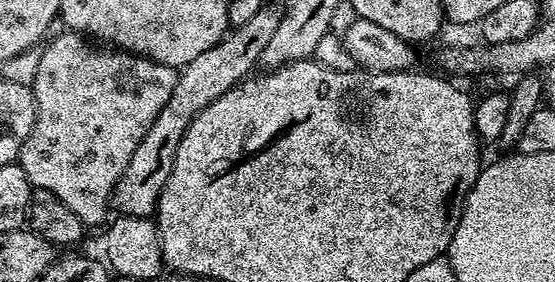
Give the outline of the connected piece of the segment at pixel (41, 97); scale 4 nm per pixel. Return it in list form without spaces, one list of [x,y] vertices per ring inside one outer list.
[[[66,30],[62,36],[52,37],[48,42],[49,45],[46,43],[41,48],[39,74],[35,74],[31,85],[37,107],[35,126],[31,130],[31,134],[27,134],[27,142],[23,142],[19,163],[33,188],[51,190],[51,194],[55,194],[55,198],[59,198],[59,202],[63,202],[63,206],[67,206],[67,210],[71,210],[71,214],[75,214],[81,220],[82,225],[98,224],[101,226],[106,223],[107,217],[110,215],[113,188],[127,170],[127,162],[131,162],[131,154],[135,154],[135,146],[139,146],[139,142],[143,142],[147,130],[151,130],[155,118],[159,118],[159,110],[163,110],[163,106],[167,106],[167,98],[171,98],[171,90],[175,90],[178,69],[148,60],[145,56],[138,56],[136,52],[126,52],[112,46],[98,46],[92,39],[72,30]]]

